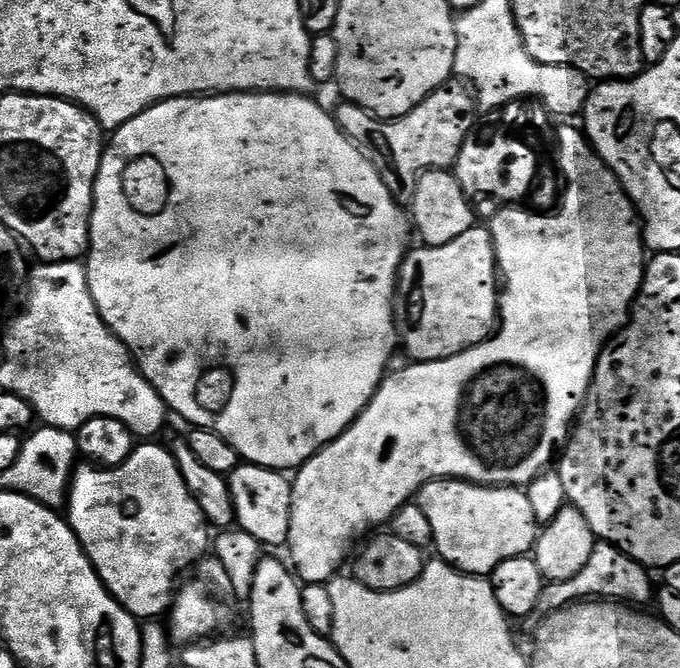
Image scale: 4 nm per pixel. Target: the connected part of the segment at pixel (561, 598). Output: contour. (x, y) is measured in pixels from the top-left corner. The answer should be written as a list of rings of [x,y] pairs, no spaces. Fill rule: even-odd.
[[[598,542],[594,546],[594,552],[590,554],[590,560],[586,562],[586,566],[582,566],[582,570],[578,570],[578,574],[574,574],[569,580],[561,580],[559,582],[545,583],[542,594],[538,598],[535,611],[540,614],[556,612],[559,608],[565,608],[566,605],[573,602],[583,602],[589,598],[603,598],[613,602],[623,602],[629,606],[644,606],[644,603],[651,601],[654,596],[654,588],[652,592],[652,580],[649,569],[643,564],[632,560],[622,550],[618,550],[613,544]]]

